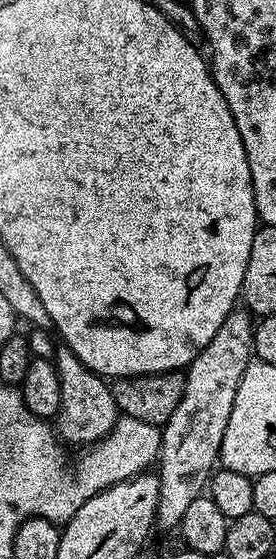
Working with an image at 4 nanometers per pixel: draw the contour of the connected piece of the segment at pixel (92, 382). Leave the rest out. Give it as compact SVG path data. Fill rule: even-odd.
M58 345L55 356L51 359L53 367L59 372L59 412L55 419L55 430L62 443L70 447L88 448L100 438L105 438L117 425L119 411L115 404L113 387L102 375L87 368L75 356L69 346Z

